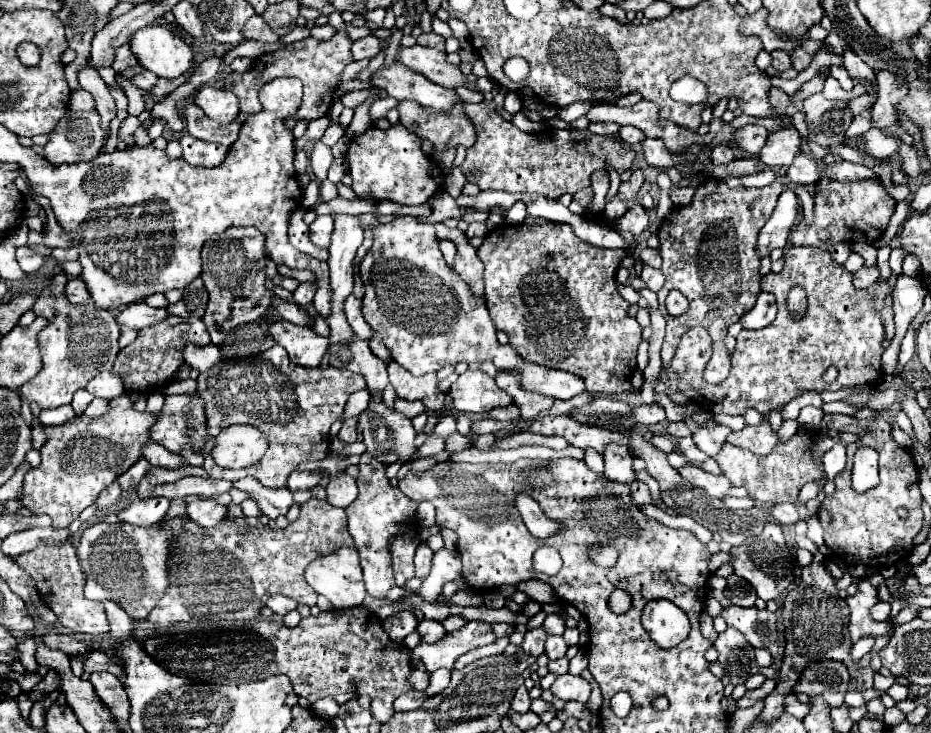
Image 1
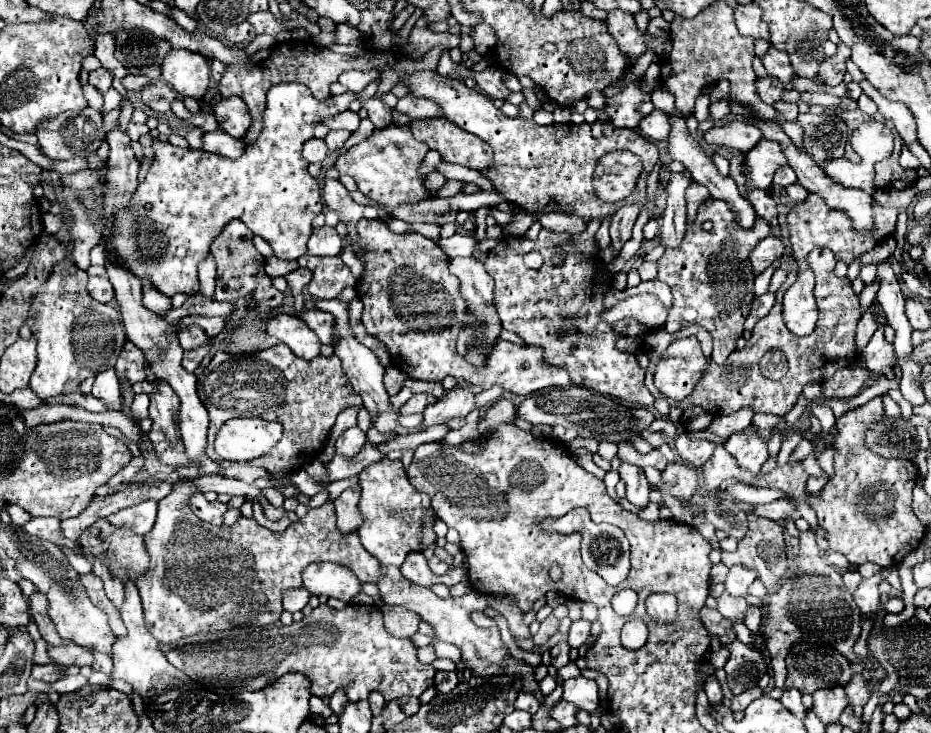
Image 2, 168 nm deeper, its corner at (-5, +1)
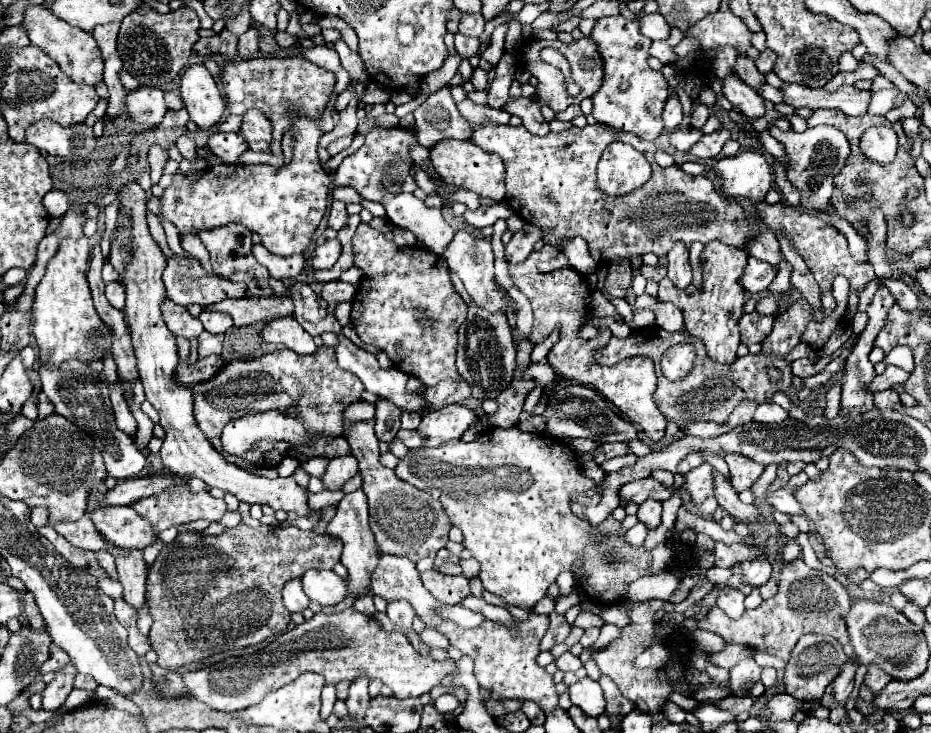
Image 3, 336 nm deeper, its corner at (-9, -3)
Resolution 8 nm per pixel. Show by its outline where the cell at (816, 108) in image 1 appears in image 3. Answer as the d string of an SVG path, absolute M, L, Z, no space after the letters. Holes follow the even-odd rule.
M814 126L802 134L798 134L794 130L786 130L786 132L778 130L776 138L786 146L788 162L792 168L792 170L788 170L788 178L802 192L802 206L808 210L812 210L812 208L822 210L824 204L832 196L834 176L844 168L844 164L850 156L848 138L834 126Z

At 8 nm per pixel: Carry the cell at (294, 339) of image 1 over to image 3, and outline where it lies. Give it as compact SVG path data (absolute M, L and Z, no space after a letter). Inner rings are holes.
M294 316L270 320L262 330L262 338L266 342L282 344L300 356L316 352L316 344L314 344L312 336L298 324L298 320Z

